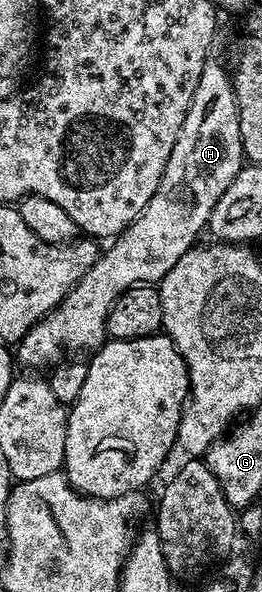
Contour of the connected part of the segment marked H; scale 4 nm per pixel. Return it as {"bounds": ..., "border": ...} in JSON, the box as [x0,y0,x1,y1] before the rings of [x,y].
{"bounds":[17,61,245,369],"border":[[[209,61],[201,73],[201,81],[197,81],[197,93],[193,93],[193,101],[189,105],[189,113],[185,113],[185,121],[181,125],[181,133],[177,137],[177,145],[173,145],[173,153],[169,153],[169,161],[165,165],[165,173],[161,173],[161,185],[157,185],[157,193],[141,209],[141,213],[120,235],[110,240],[111,248],[104,250],[99,259],[81,277],[81,281],[70,293],[56,305],[43,319],[38,319],[25,333],[25,337],[17,344],[17,363],[23,369],[54,369],[60,363],[70,360],[78,351],[94,353],[103,346],[108,338],[107,318],[115,304],[115,298],[125,293],[130,287],[155,285],[159,280],[185,257],[190,247],[200,242],[199,234],[208,230],[211,214],[221,201],[221,193],[233,185],[237,173],[245,165],[243,142],[241,141],[241,125],[239,124],[239,106],[235,100],[235,90],[231,84],[231,71],[223,68],[215,61]]]}

